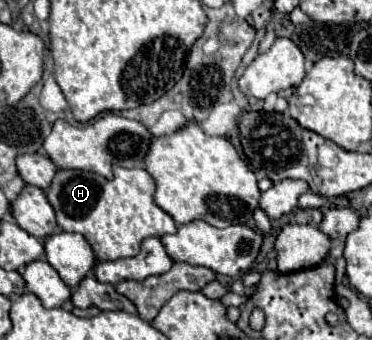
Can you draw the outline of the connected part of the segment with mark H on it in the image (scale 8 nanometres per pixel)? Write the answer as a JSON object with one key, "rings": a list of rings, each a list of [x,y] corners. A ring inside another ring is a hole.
{"rings":[[[114,166],[112,180],[106,180],[96,172],[58,170],[44,194],[52,204],[62,230],[82,234],[98,260],[118,260],[136,256],[144,238],[174,234],[176,230],[174,220],[154,204],[154,188],[156,184],[146,170]]]}

